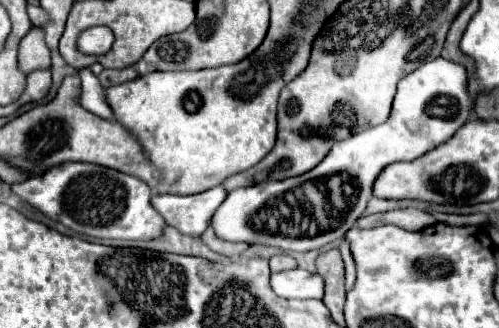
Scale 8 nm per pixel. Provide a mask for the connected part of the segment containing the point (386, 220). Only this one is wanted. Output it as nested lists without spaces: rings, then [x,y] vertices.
[[[401,208],[401,210],[389,210],[381,214],[369,214],[359,218],[359,228],[371,228],[379,224],[395,224],[405,230],[423,230],[433,224],[433,218],[429,218],[427,212],[415,210],[415,208]]]

